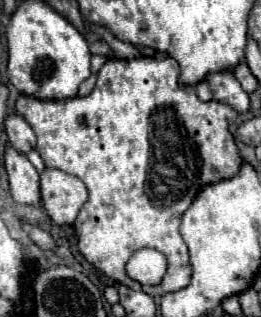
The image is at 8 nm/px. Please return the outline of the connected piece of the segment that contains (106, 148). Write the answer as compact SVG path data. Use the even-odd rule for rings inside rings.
M109 58L97 76L97 84L91 94L73 98L67 102L43 102L21 94L17 98L17 114L23 116L37 134L37 152L47 168L57 168L81 178L89 190L89 200L81 208L75 220L75 234L79 252L97 270L109 278L147 292L149 296L163 296L185 288L191 282L189 252L179 234L179 222L183 212L191 206L195 196L205 184L237 174L241 156L235 146L229 122L237 118L237 112L223 102L203 102L195 94L195 86L179 84L179 64L175 58L133 58L119 60ZM85 118L87 126L81 124ZM139 248L161 250L169 260L169 268L157 286L143 286L131 280L125 272L125 264Z

